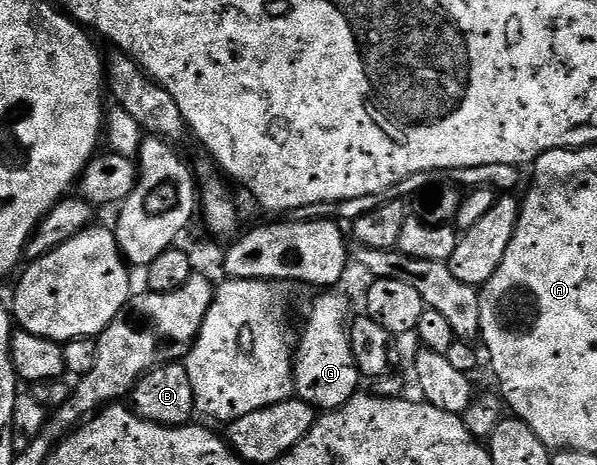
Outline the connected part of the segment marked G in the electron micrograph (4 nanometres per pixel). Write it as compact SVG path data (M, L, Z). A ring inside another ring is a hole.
M325 290L313 300L309 313L305 316L305 325L299 328L299 339L296 345L295 359L293 362L293 378L296 388L295 396L298 400L306 400L318 410L332 410L341 408L353 396L358 395L357 383L363 380L361 371L357 368L355 354L351 350L351 338L349 337L349 300L340 296L337 290Z

